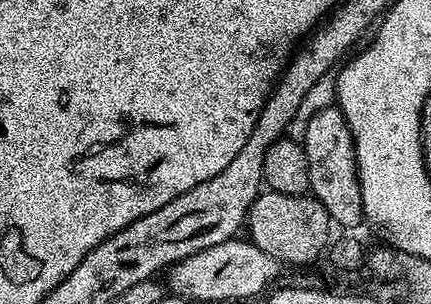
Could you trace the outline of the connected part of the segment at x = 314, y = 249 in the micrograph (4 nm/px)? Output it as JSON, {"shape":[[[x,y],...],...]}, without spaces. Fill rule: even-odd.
{"shape":[[[264,191],[254,199],[248,211],[246,237],[285,266],[308,265],[329,248],[328,225],[330,218],[326,207],[322,207],[316,197]]]}

